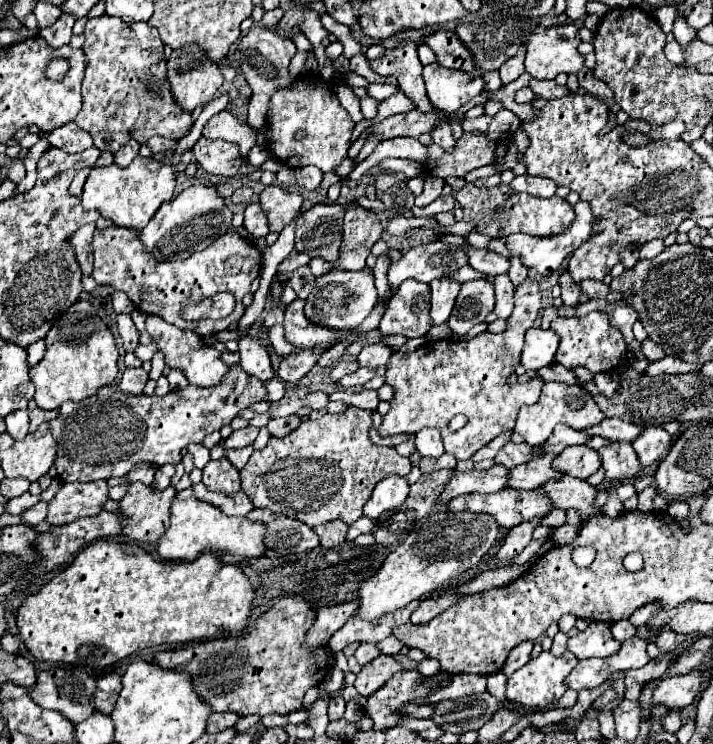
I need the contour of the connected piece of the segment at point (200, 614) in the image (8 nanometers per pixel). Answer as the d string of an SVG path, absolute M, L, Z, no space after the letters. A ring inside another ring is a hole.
M102 539L80 551L66 569L58 571L36 593L28 595L18 607L16 625L24 647L38 661L106 667L138 649L162 643L204 641L220 631L241 633L248 625L252 599L254 587L248 577L236 565L220 563L214 553L202 553L202 557L192 563L158 563L138 545Z

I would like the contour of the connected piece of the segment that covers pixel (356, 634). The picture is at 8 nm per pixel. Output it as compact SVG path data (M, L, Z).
M420 599L408 603L404 609L398 609L398 613L390 613L390 617L382 617L382 621L362 621L360 617L352 617L330 637L328 647L332 653L338 653L352 641L378 643L390 637L394 627L408 623L412 611L418 609L418 605L420 605Z

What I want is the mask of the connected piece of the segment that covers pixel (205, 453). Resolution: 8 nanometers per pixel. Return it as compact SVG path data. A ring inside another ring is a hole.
M190 443L187 446L187 451L192 453L194 465L196 465L198 469L204 469L204 465L210 461L210 451L208 451L206 447L202 447L201 444Z

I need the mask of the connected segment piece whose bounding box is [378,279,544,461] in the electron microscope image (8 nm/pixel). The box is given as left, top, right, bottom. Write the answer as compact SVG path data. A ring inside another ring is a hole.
M526 279L522 285L516 287L514 311L506 319L506 331L504 333L496 335L496 333L484 331L484 333L480 333L472 339L464 339L464 341L454 341L454 339L432 341L432 343L424 343L422 347L418 347L412 353L402 353L400 347L388 345L390 351L392 351L392 357L386 365L386 385L390 385L394 389L394 397L390 401L390 411L384 415L378 433L382 437L386 437L386 435L396 435L396 433L418 433L424 427L436 427L442 433L446 453L454 455L458 461L464 461L464 459L470 459L480 447L490 443L496 435L500 435L502 431L512 429L518 409L526 403L536 403L540 393L542 393L542 385L544 385L540 375L532 377L528 383L516 383L516 385L506 383L506 379L520 365L524 333L526 333L526 329L530 329L534 325L534 319L536 319L538 311L540 311L538 283L534 279ZM456 413L464 413L468 417L468 425L462 427L456 433L450 433L448 431L448 421Z

